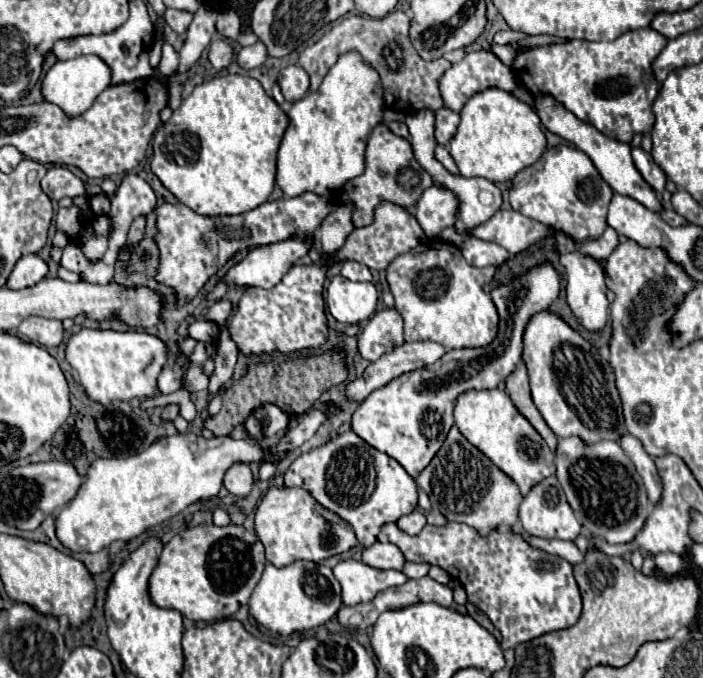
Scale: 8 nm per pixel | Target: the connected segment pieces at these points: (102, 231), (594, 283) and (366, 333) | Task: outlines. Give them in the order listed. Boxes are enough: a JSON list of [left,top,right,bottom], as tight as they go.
[[92,215,114,237],[556,233,608,331],[358,307,402,361]]

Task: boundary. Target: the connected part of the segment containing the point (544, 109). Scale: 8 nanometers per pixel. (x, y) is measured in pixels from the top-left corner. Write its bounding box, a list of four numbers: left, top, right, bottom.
[536,97,662,211]

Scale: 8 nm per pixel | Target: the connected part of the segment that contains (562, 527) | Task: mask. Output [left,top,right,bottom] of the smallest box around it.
[518,477,582,541]

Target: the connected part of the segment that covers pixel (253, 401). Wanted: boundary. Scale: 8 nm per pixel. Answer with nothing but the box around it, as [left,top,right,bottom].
[204,353,348,435]

